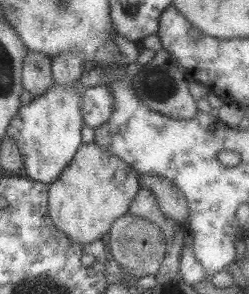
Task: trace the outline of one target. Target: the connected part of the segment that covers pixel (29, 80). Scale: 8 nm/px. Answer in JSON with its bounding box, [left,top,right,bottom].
[21,51,53,96]

